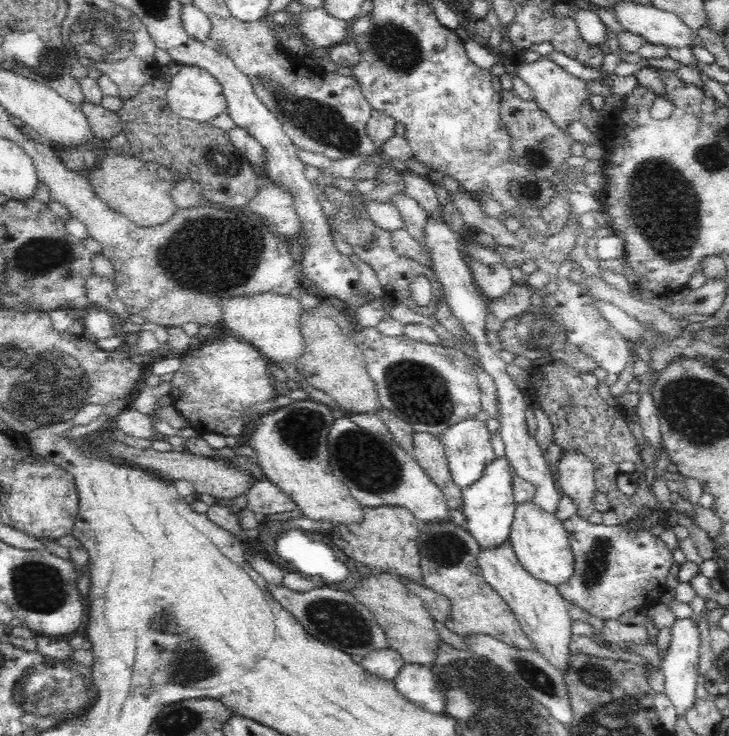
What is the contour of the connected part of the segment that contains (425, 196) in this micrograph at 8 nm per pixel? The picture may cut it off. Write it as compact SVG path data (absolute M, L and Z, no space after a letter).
M410 171L402 172L402 177L405 182L405 193L418 202L430 217L442 221L442 211L440 208L437 209L439 202L434 182Z

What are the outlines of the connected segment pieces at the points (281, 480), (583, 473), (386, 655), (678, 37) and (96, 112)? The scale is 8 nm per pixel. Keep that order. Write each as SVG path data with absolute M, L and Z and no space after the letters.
M312 398L278 407L270 412L270 416L260 417L256 422L250 446L258 454L266 480L289 496L308 519L332 525L358 523L364 518L363 507L345 484L336 478L329 462L329 430L335 420L332 407Z
M580 453L562 454L558 462L558 485L564 494L575 501L578 506L576 517L587 521L596 511L593 495L595 488L595 469L592 462Z
M388 646L382 650L370 650L363 656L362 668L368 673L386 680L394 680L398 672L404 666L401 654L397 650L392 650Z
M623 1L614 10L614 15L622 29L642 36L648 44L690 50L694 44L704 46L696 30L690 29L673 13L664 12L653 5Z
M85 102L78 105L84 112L85 118L90 123L90 129L94 134L102 139L110 139L116 134L124 131L124 124L117 112L110 112L105 110L100 105L94 105L90 102Z

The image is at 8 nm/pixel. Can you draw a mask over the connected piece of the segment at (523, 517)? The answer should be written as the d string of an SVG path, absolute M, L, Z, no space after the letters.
M532 502L518 503L509 538L519 564L531 577L558 587L573 574L574 560L563 522Z

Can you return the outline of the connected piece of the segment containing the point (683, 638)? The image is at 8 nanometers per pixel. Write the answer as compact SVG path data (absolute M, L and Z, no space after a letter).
M691 617L677 618L671 626L669 646L661 664L662 672L665 676L665 693L673 703L677 716L682 717L694 702L696 678L698 672L698 657L700 652L700 632L698 625Z

